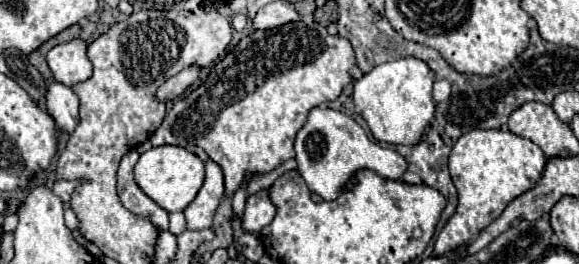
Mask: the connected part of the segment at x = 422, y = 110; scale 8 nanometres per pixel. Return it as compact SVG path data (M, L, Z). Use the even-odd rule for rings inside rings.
M405 57L381 63L373 67L371 73L365 73L353 85L353 103L355 113L359 113L369 125L377 141L393 145L413 145L421 141L423 129L433 121L435 103L431 99L433 71L421 59Z

